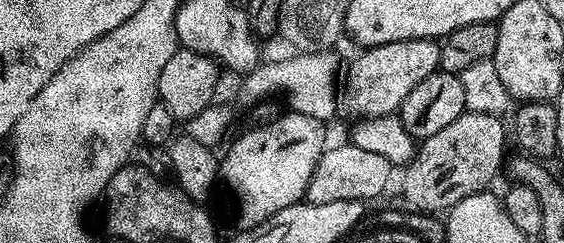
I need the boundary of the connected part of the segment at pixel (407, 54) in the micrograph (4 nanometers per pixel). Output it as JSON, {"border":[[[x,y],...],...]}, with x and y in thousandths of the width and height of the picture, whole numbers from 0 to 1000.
{"border":[[[720,160],[697,169],[683,185],[654,193],[635,214],[638,226],[622,259],[622,280],[605,325],[605,387],[599,395],[599,453],[615,473],[624,473],[629,498],[645,490],[668,490],[706,461],[709,432],[761,317],[770,292],[778,288],[778,177],[768,160]]]}

